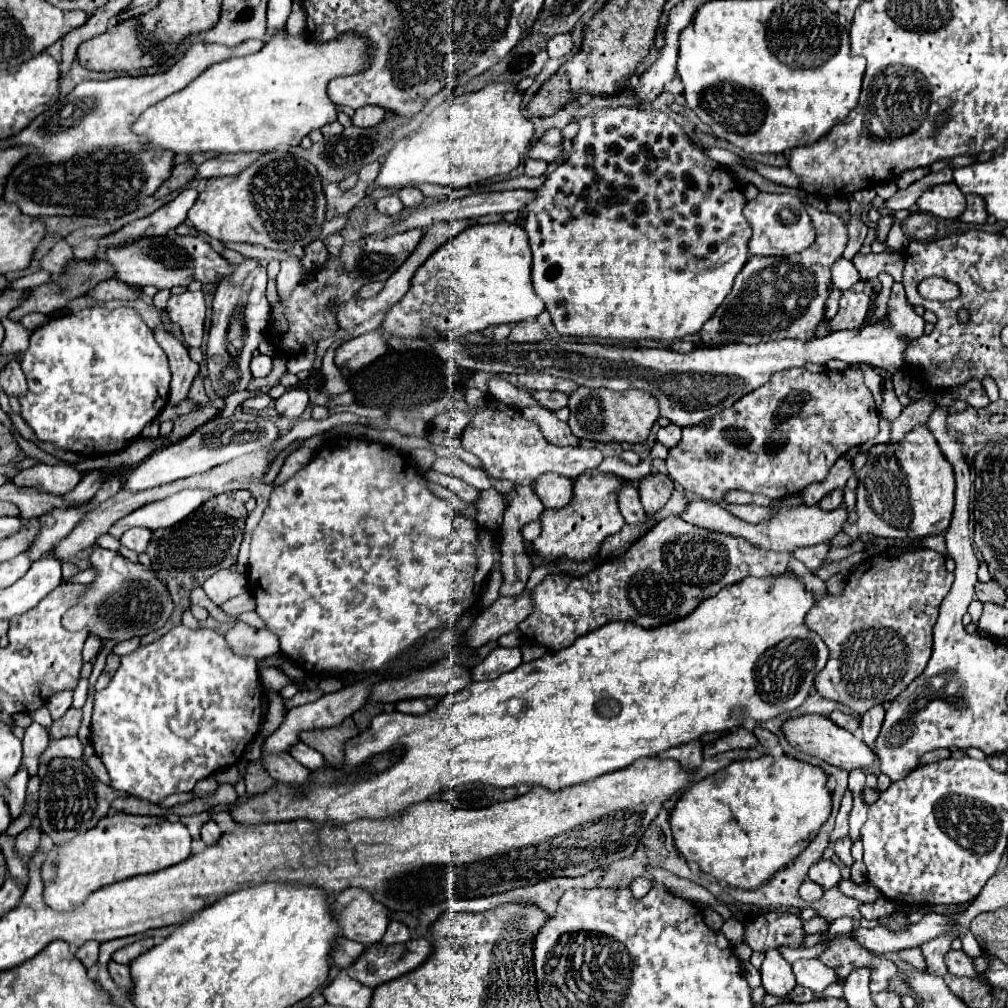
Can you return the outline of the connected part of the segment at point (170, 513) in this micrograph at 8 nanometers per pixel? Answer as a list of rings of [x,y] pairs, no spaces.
[[[189,488],[189,490],[177,492],[169,498],[147,504],[135,512],[131,512],[129,516],[117,520],[115,526],[109,530],[109,534],[113,538],[121,538],[123,532],[127,532],[129,528],[135,528],[135,526],[143,526],[149,530],[169,528],[169,526],[181,522],[183,518],[187,518],[187,514],[191,514],[193,510],[203,506],[203,502],[207,502],[215,496],[217,494],[207,488]]]

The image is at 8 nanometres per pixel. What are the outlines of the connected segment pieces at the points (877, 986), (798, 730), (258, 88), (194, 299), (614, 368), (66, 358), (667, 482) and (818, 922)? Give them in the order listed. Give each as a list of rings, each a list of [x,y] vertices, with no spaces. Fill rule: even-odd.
[[[875,956],[867,958],[867,966],[871,968],[869,984],[871,992],[875,994],[875,992],[881,992],[881,990],[887,990],[887,980],[897,972],[897,966],[891,960],[875,958]]]
[[[805,714],[805,716],[797,716],[793,720],[787,720],[783,724],[783,734],[785,734],[787,742],[791,746],[795,746],[797,750],[807,752],[811,756],[817,756],[817,758],[821,758],[821,760],[825,760],[837,768],[843,768],[847,772],[851,772],[855,768],[865,770],[865,768],[873,766],[873,762],[877,760],[875,752],[871,748],[867,748],[865,742],[857,740],[851,732],[835,726],[829,718],[819,716],[819,714]]]
[[[279,32],[275,34],[257,54],[251,54],[251,56],[245,56],[245,58],[229,58],[227,62],[217,62],[217,64],[211,64],[203,74],[199,74],[191,84],[187,84],[183,90],[167,96],[165,100],[157,102],[155,106],[147,108],[139,118],[137,122],[133,122],[133,132],[137,136],[143,136],[147,138],[147,144],[155,150],[169,150],[173,152],[175,156],[177,154],[199,154],[199,152],[217,152],[217,154],[235,154],[235,152],[267,152],[267,150],[275,150],[277,146],[297,146],[301,142],[303,136],[307,136],[309,132],[313,130],[321,130],[325,124],[331,124],[337,120],[337,106],[329,100],[327,96],[327,82],[331,78],[337,78],[337,76],[347,76],[347,74],[355,74],[359,70],[363,70],[367,66],[367,42],[355,34],[343,34],[341,38],[335,38],[327,44],[313,44],[309,42],[305,36],[289,36],[285,32]]]
[[[187,290],[179,296],[171,296],[167,304],[167,314],[175,324],[179,324],[187,346],[201,346],[205,322],[205,298],[201,290]]]
[[[899,282],[893,284],[891,298],[887,304],[887,314],[877,320],[877,324],[865,324],[863,328],[853,330],[841,330],[833,332],[827,338],[813,338],[811,342],[801,340],[775,340],[775,342],[763,342],[755,346],[747,344],[723,344],[723,346],[697,346],[695,350],[681,354],[673,352],[669,348],[645,348],[645,346],[603,346],[603,344],[581,344],[581,342],[565,342],[565,340],[543,340],[543,342],[511,342],[511,340],[491,340],[487,336],[469,334],[459,338],[439,338],[439,334],[429,334],[427,342],[433,346],[433,350],[447,362],[455,362],[469,370],[483,370],[491,374],[551,374],[559,378],[573,380],[577,386],[587,388],[611,388],[617,392],[629,390],[629,388],[641,388],[653,394],[659,400],[661,416],[665,416],[669,422],[677,426],[697,426],[699,422],[711,418],[719,410],[725,410],[733,406],[741,396],[749,394],[751,390],[759,388],[769,380],[771,374],[779,370],[789,370],[795,366],[803,366],[805,362],[819,362],[825,364],[827,360],[843,360],[847,364],[871,364],[873,368],[885,370],[887,374],[895,374],[903,370],[903,354],[911,342],[915,342],[919,336],[923,336],[925,320],[915,314],[911,304],[907,302],[905,290]],[[641,370],[647,370],[647,378],[641,378]]]
[[[93,306],[77,314],[51,318],[33,330],[29,348],[21,354],[21,368],[29,384],[27,394],[19,398],[21,416],[33,428],[37,440],[87,458],[109,456],[127,448],[161,414],[169,398],[171,370],[167,354],[155,340],[153,330],[129,306],[115,310]]]
[[[661,473],[654,474],[653,483],[639,483],[640,500],[645,512],[649,516],[659,512],[667,504],[673,488],[673,480]]]
[[[815,916],[813,920],[807,920],[807,922],[805,922],[805,932],[807,932],[807,934],[827,932],[827,928],[829,928],[829,926],[827,926],[827,922],[825,922],[823,918],[817,918],[817,916]]]

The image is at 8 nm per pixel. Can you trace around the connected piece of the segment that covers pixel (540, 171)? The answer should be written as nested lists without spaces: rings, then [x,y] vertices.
[[[527,158],[525,160],[525,174],[527,176],[543,176],[545,170],[547,170],[547,162],[533,160],[533,158]]]

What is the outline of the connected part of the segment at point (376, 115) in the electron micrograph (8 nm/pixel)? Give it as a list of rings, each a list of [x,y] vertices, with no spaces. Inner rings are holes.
[[[361,106],[361,110],[357,110],[351,120],[355,126],[367,128],[367,126],[379,124],[383,120],[383,114],[385,114],[385,110],[381,106]]]

